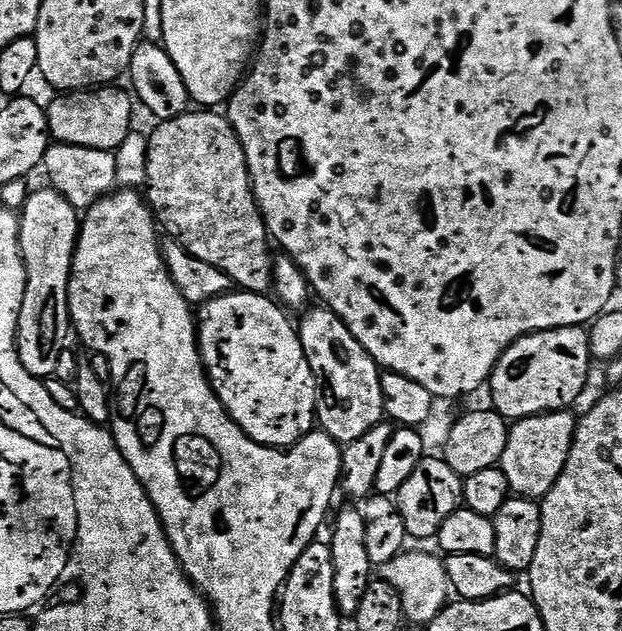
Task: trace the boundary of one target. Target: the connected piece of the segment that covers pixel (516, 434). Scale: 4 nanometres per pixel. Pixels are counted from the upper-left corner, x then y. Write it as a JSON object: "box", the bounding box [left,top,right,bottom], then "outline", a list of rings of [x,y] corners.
{"box":[498,410,577,501],"outline":[[[566,410],[517,419],[509,426],[506,449],[498,466],[502,473],[506,473],[508,490],[513,496],[540,501],[550,493],[562,469],[566,469],[577,422],[577,416]]]}

